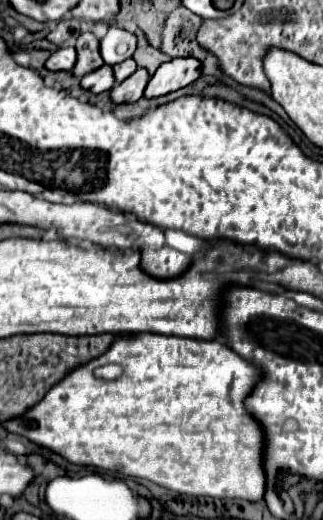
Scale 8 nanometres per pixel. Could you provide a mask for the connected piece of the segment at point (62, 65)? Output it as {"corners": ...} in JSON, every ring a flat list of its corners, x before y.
{"corners":[[66,47,66,49,54,51,54,53,48,57,46,69,48,69,48,71,54,71,54,73,58,73,58,71,72,71,74,63,76,63,76,49]]}

